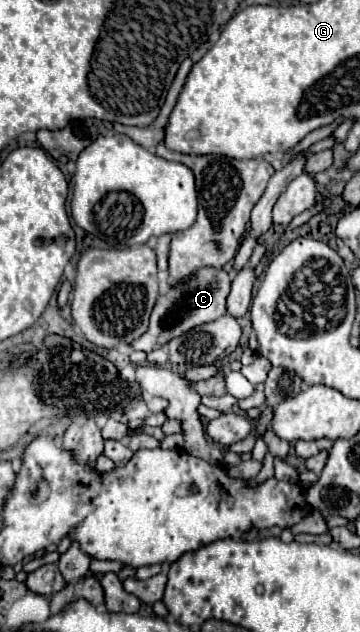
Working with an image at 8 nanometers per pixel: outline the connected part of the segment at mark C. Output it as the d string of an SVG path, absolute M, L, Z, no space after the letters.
M205 266L201 270L197 270L195 274L191 274L189 278L181 280L177 286L167 288L159 298L157 304L151 312L151 320L149 320L149 328L147 332L131 342L133 350L143 350L143 352L151 352L155 348L161 348L165 344L169 344L173 338L181 336L183 332L201 326L205 322L217 320L221 318L227 310L225 310L225 300L229 296L229 286L231 286L231 276L229 272L225 272L223 268L211 268Z

